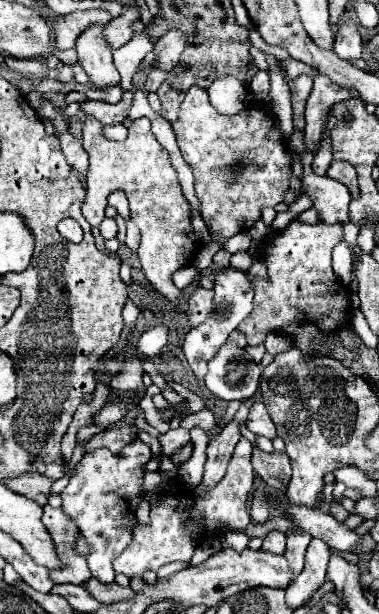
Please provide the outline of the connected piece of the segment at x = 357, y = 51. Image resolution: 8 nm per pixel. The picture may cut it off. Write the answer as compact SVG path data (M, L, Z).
M341 20L339 30L335 34L335 54L343 60L361 58L363 38L359 26L353 20Z

